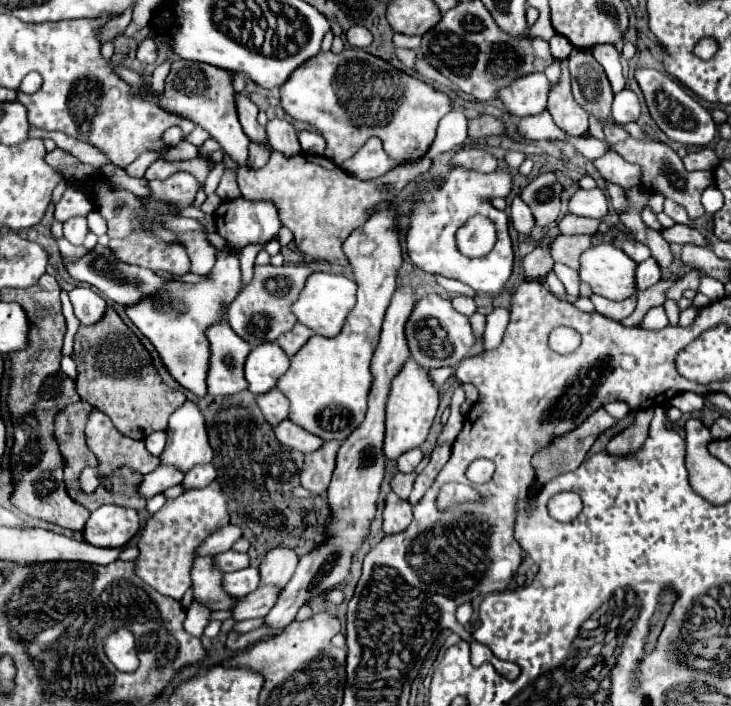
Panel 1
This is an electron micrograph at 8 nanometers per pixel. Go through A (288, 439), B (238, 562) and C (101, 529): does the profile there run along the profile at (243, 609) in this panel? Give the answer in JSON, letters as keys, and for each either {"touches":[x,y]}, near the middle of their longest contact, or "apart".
{"A":"apart","B":"apart","C":"apart"}

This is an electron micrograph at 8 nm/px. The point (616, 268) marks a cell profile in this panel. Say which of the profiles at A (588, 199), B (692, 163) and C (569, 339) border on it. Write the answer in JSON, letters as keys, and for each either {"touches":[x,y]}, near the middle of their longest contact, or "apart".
{"A":"apart","B":"apart","C":"apart"}

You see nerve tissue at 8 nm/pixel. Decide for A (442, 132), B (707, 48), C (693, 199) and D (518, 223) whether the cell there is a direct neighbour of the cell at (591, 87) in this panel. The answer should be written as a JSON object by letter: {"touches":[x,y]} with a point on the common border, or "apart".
{"A":"apart","B":"apart","C":{"touches":[622,140]},"D":"apart"}

